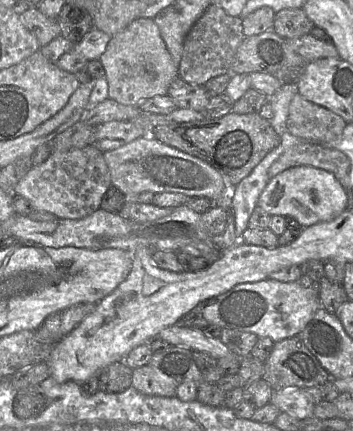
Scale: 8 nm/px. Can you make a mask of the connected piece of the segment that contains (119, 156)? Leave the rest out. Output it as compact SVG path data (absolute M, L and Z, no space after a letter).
M151 135L106 151L104 158L110 171L112 186L118 188L126 200L137 201L137 196L143 192L171 192L187 197L207 197L214 201L230 188L223 176L208 163L161 143Z

